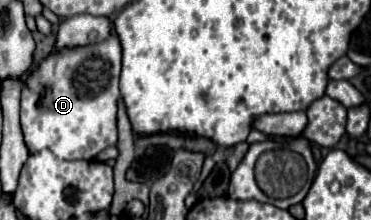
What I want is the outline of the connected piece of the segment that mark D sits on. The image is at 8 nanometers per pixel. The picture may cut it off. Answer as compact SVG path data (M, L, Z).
M111 35L103 43L85 45L77 49L61 49L55 55L47 55L37 71L29 75L21 89L21 127L29 153L49 149L59 159L93 159L105 147L117 143L117 99L119 99L119 75L121 75L121 43L117 35Z

